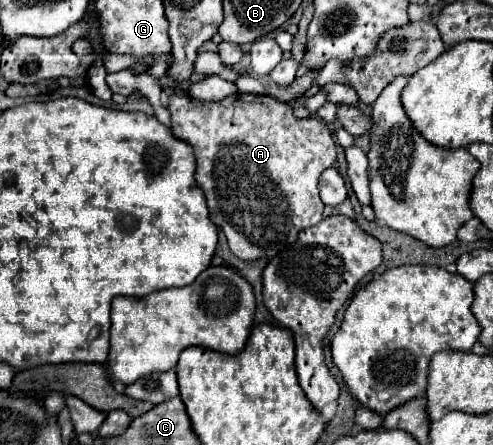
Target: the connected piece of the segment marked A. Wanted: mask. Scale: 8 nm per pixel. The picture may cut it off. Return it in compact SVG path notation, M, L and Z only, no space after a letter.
M236 92L232 96L226 96L218 102L202 102L202 100L194 100L190 96L172 96L170 98L170 106L168 106L170 114L172 114L172 134L178 138L178 140L184 140L188 142L192 148L194 148L194 154L196 154L196 162L198 162L198 168L196 168L196 184L202 188L204 196L206 196L206 202L208 202L208 208L210 208L210 220L226 234L228 238L228 246L232 250L232 254L240 260L260 260L260 258L274 258L282 248L286 246L292 246L292 242L298 240L298 234L300 230L308 228L308 226L314 226L322 220L322 210L324 210L324 204L320 200L320 194L318 194L318 178L320 174L330 168L334 162L336 162L336 142L334 138L330 136L330 130L326 128L326 124L320 120L320 118L296 118L292 114L292 108L290 104L286 102L280 102L272 96L258 96L258 94L242 94L242 92Z

